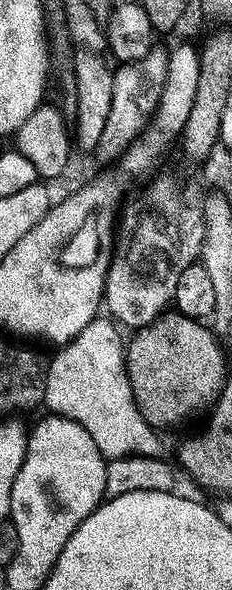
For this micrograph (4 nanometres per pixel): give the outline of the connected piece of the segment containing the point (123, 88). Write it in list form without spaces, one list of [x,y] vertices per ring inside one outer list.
[[[158,48],[150,49],[139,62],[127,62],[115,69],[112,80],[112,108],[108,108],[108,121],[104,123],[104,133],[100,136],[97,157],[117,159],[137,141],[139,134],[154,117],[154,109],[158,106],[167,72],[167,51]]]

